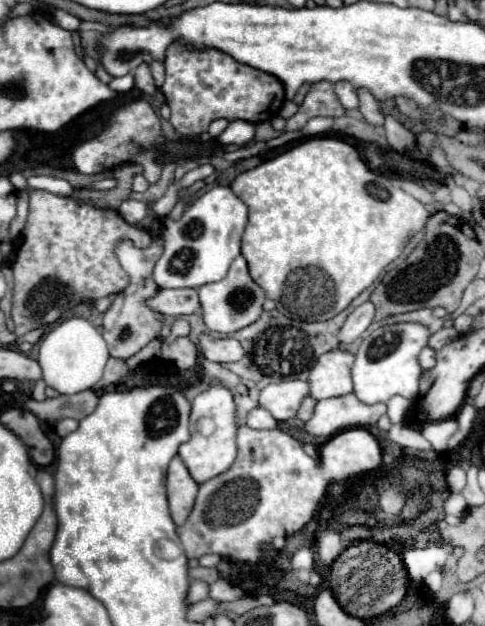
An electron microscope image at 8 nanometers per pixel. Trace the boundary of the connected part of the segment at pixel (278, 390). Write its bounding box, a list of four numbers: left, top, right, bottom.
[259,380,309,420]

